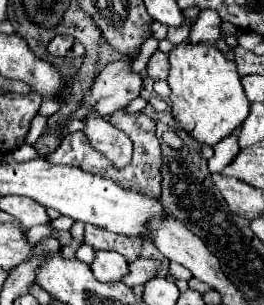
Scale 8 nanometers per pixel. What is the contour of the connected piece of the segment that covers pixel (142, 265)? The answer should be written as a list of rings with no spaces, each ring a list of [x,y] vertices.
[[[140,257],[140,259],[130,263],[130,275],[124,277],[124,283],[128,287],[142,285],[142,283],[150,281],[162,267],[164,267],[164,263],[158,261],[158,259],[144,259],[144,257]]]

